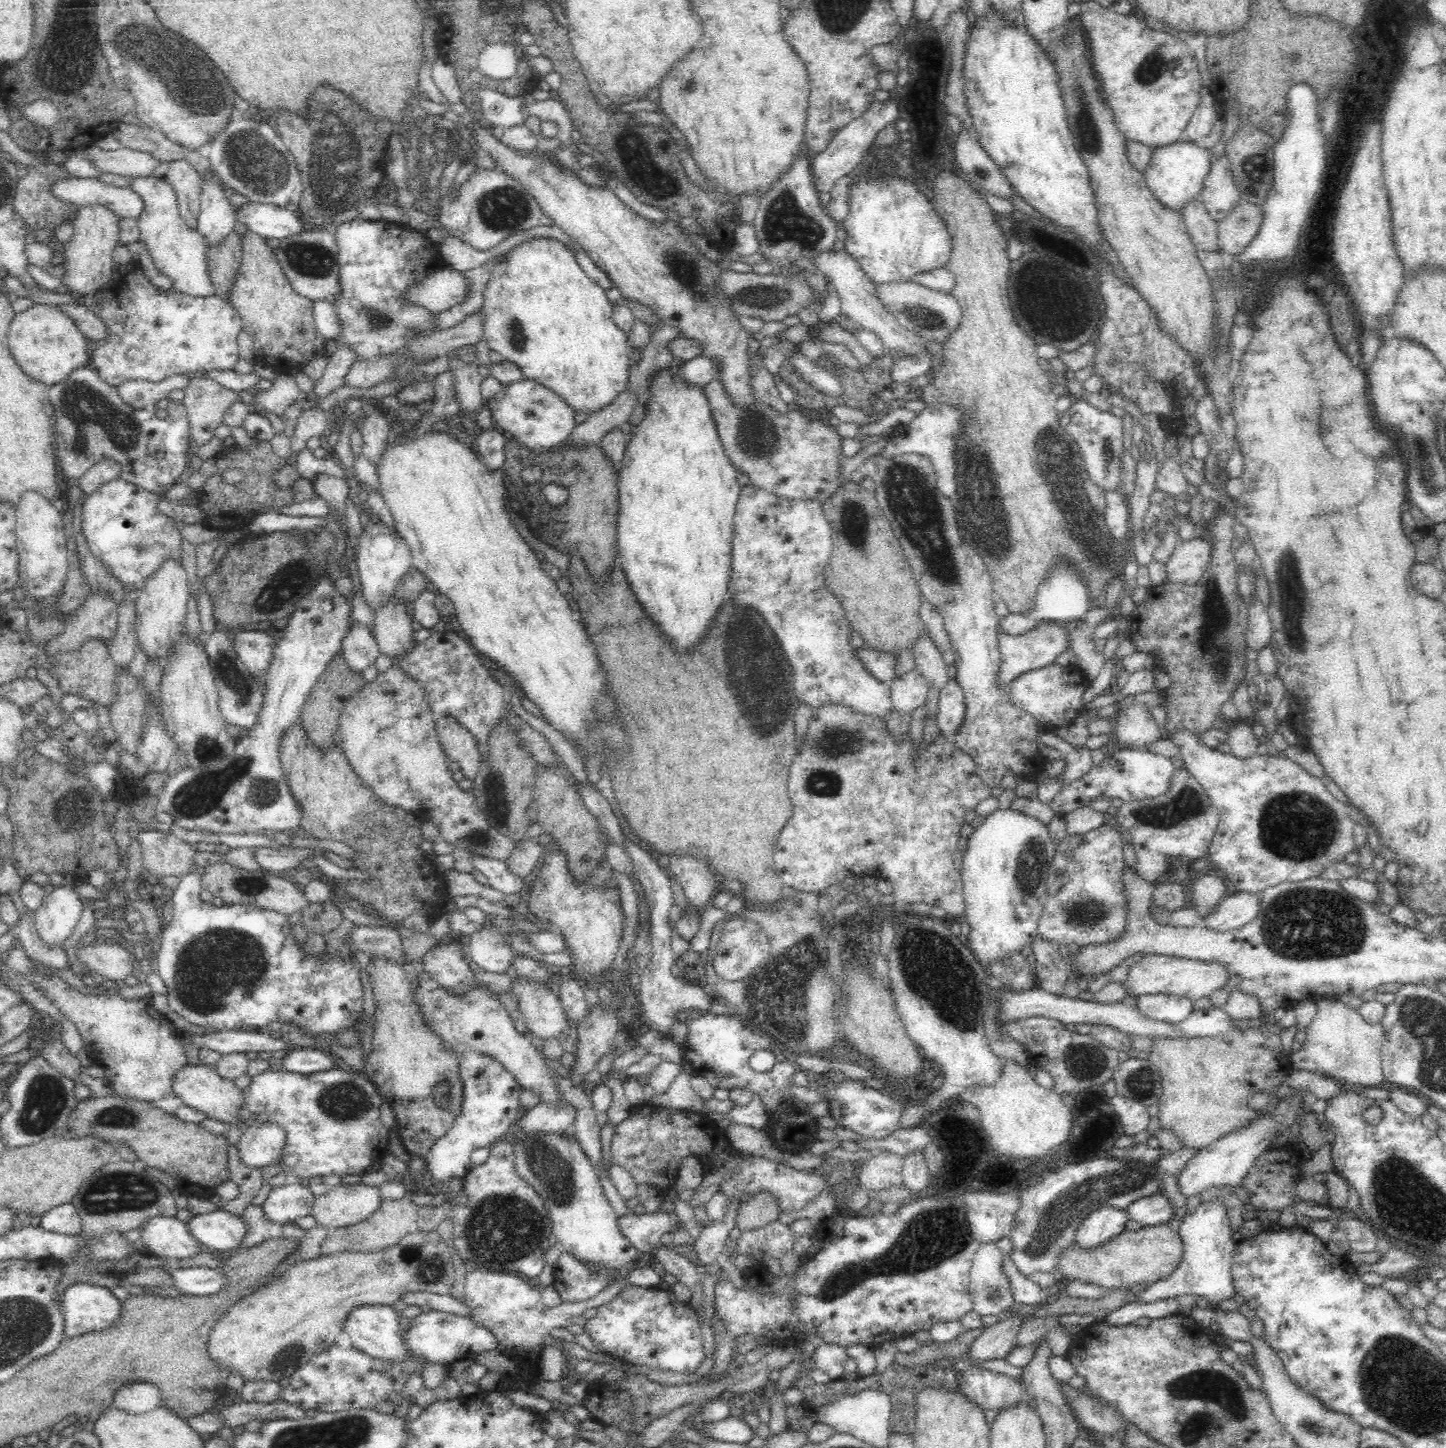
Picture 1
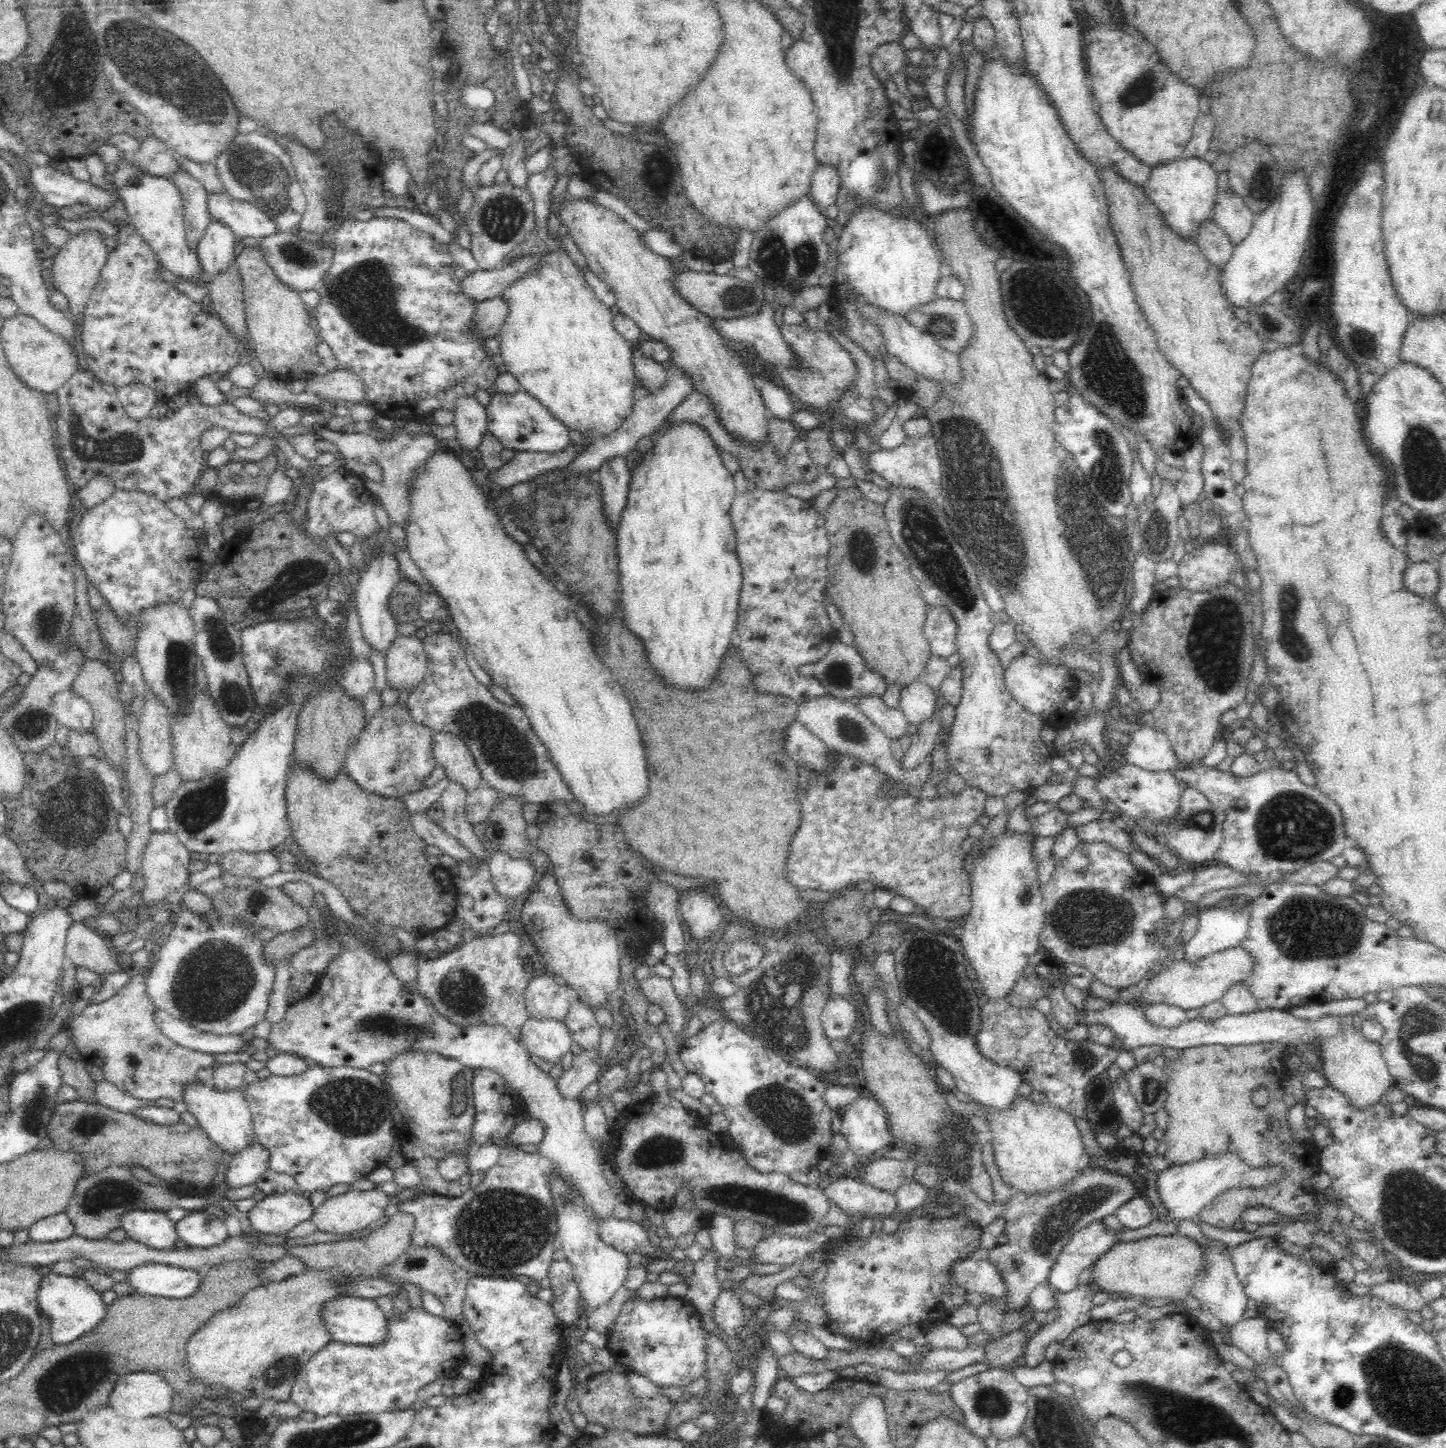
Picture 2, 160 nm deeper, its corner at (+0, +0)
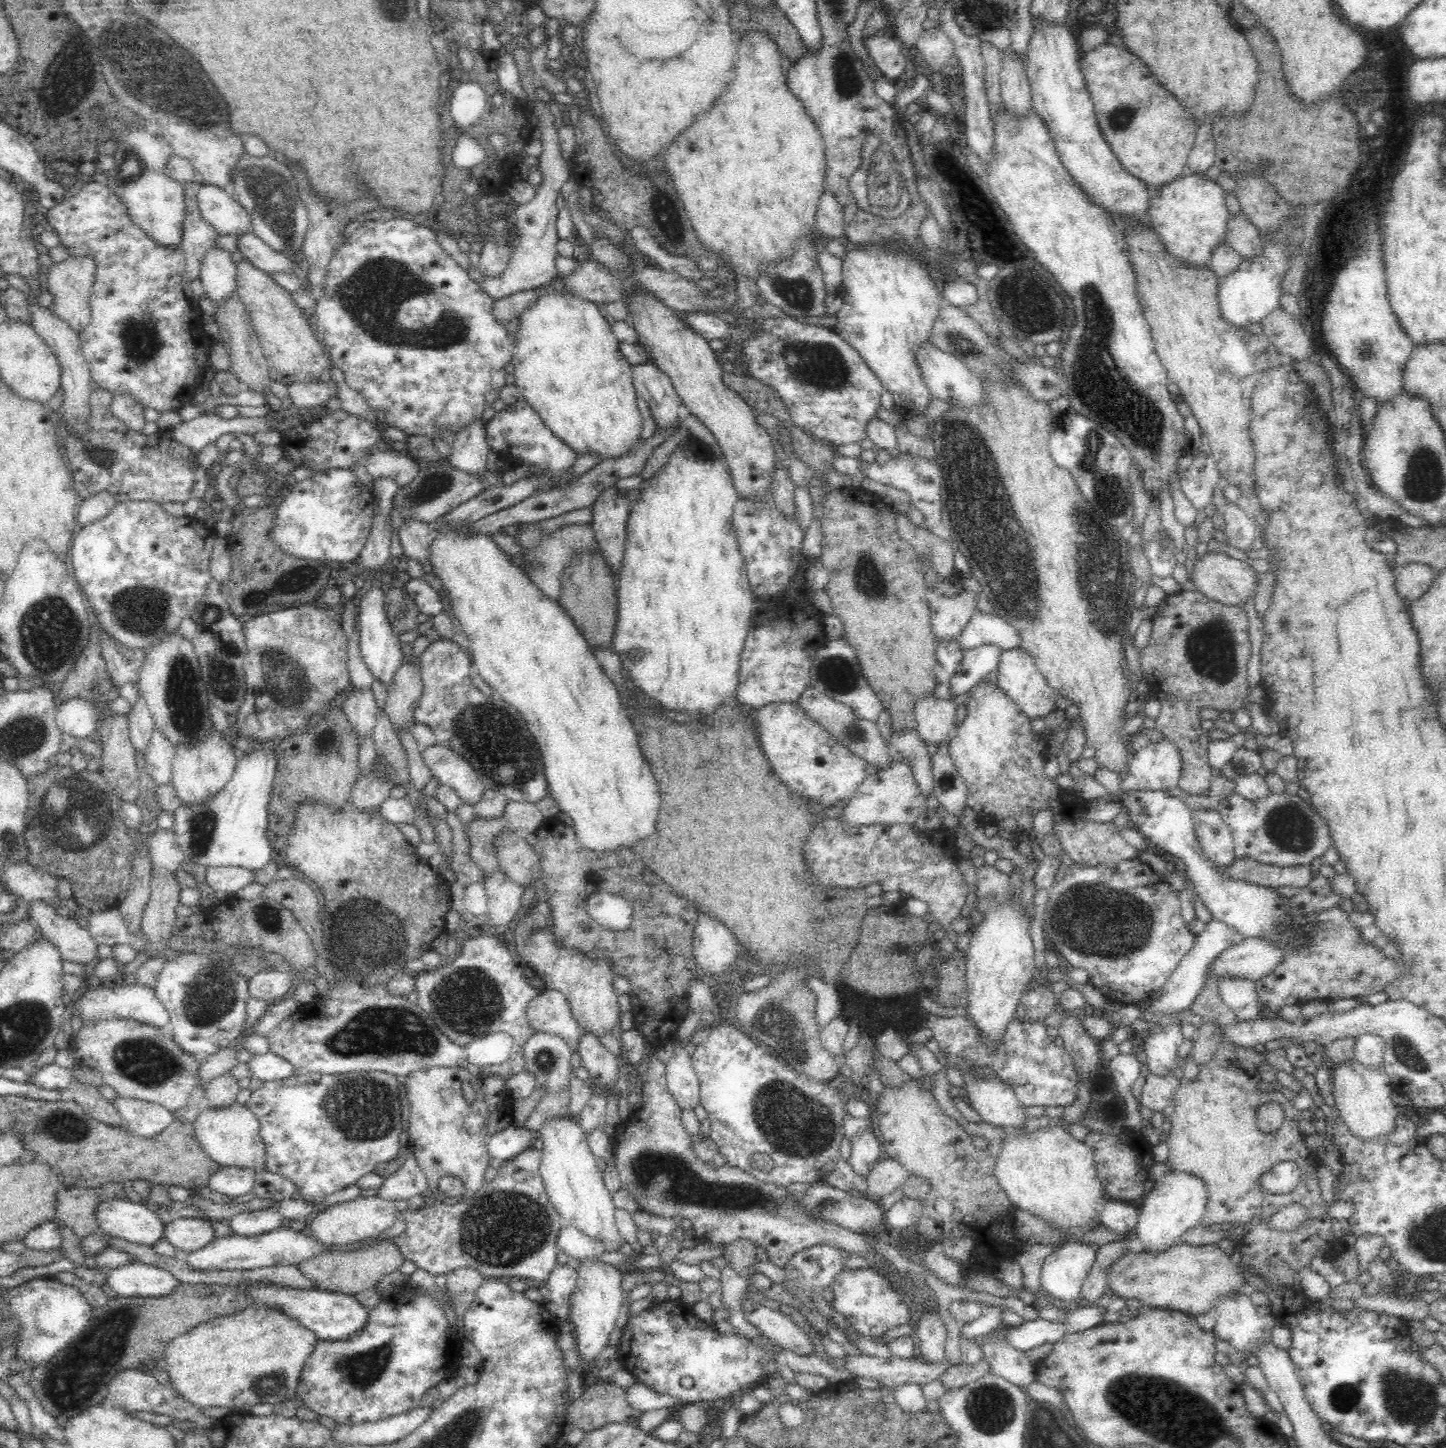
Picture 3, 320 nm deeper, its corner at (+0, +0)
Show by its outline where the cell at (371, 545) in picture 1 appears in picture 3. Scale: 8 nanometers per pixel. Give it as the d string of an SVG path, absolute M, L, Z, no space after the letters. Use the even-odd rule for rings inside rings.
M371 587L360 600L360 608L356 616L357 631L359 632L359 647L362 661L372 673L374 680L381 682L386 686L387 692L393 683L396 671L399 670L403 662L402 644L399 636L392 631L392 625L384 612L385 593L378 587Z

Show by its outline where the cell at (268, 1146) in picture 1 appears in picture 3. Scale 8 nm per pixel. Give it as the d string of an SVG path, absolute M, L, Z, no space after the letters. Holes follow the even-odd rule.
M221 1168L205 1186L211 1193L224 1194L233 1199L252 1192L255 1176L255 1172L244 1168Z

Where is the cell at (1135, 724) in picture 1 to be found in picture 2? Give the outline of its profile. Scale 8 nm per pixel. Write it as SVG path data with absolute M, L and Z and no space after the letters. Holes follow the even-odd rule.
M1143 726L1131 735L1132 740L1121 749L1128 764L1154 773L1170 771L1174 774L1178 770L1177 756L1166 733Z

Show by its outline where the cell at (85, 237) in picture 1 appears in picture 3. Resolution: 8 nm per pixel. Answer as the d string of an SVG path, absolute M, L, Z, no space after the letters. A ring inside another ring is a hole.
M68 257L64 262L53 263L49 266L49 273L45 278L45 289L52 295L54 302L48 306L52 315L66 322L70 329L79 334L90 324L90 292L94 284L94 268L96 263L92 257Z

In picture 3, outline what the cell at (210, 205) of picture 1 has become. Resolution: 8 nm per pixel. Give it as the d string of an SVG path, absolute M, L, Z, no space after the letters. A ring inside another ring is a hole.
M212 247L206 254L199 274L203 286L203 294L216 303L225 303L236 290L236 263L230 253L220 247Z

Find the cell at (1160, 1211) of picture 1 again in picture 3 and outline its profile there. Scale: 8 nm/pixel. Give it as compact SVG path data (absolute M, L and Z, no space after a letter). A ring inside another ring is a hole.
M1108 1200L1098 1214L1098 1224L1118 1234L1134 1231L1139 1210L1132 1203Z

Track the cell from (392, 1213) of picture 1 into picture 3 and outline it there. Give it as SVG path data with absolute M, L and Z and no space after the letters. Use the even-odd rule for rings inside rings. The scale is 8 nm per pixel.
M380 1243L351 1251L336 1250L322 1253L301 1262L297 1267L298 1271L306 1276L306 1279L310 1279L310 1283L314 1283L320 1290L355 1295L358 1292L373 1289L378 1280L399 1269L404 1260L404 1255L398 1252L394 1243Z

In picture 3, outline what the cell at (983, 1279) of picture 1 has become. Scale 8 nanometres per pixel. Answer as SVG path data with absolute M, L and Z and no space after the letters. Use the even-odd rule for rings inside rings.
M992 1341L983 1346L983 1358L989 1365L989 1374L1023 1390L1035 1381L1036 1363L1026 1355L1026 1352L1013 1349L1002 1341Z

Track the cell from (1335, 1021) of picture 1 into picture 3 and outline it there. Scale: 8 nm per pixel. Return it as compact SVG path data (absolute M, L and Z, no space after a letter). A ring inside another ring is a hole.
M1354 1058L1350 1063L1331 1066L1331 1069L1330 1093L1334 1097L1340 1122L1358 1139L1381 1139L1384 1135L1389 1135L1397 1127L1398 1110L1391 1099L1392 1086L1385 1069L1368 1069Z

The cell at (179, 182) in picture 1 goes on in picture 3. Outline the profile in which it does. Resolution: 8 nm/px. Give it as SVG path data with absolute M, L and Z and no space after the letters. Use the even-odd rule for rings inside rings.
M194 180L184 183L185 215L182 224L180 247L185 252L185 271L189 281L199 278L201 266L208 251L216 245L217 232L199 212L197 194L202 186Z

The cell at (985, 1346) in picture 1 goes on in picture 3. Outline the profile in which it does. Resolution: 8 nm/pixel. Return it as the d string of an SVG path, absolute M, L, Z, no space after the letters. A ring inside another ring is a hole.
M846 1355L844 1369L851 1374L851 1378L861 1377L881 1382L888 1391L906 1386L906 1384L927 1384L938 1379L951 1365L948 1360L944 1364L929 1364L920 1359L904 1359L890 1357L884 1360L881 1357L869 1355Z

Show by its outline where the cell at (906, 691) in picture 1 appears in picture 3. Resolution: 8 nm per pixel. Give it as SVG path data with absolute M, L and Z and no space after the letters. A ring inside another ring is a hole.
M933 694L918 699L915 704L915 730L929 746L938 746L942 741L950 742L957 733L957 704L951 699L936 698Z

